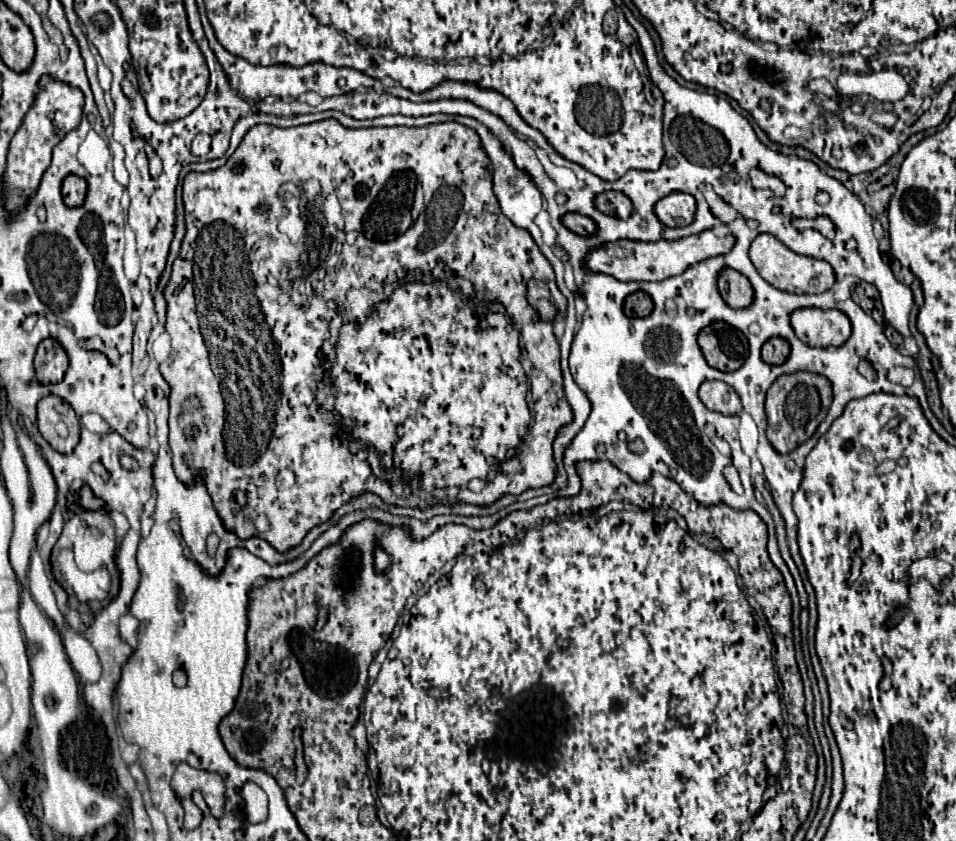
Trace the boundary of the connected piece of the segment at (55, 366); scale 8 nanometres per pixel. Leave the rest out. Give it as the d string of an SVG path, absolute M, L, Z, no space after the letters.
M46 339L40 343L36 357L34 357L34 367L36 367L36 379L42 385L54 385L64 379L64 373L68 369L68 357L66 351L52 339Z

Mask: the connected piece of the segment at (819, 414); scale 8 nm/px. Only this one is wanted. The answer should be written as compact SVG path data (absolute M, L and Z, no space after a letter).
M808 371L778 377L766 395L766 415L768 415L766 435L770 445L782 455L800 447L806 439L814 435L818 425L826 417L830 403L832 403L832 389L826 377Z

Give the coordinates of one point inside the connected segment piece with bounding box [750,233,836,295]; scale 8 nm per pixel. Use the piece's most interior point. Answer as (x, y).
(784, 269)

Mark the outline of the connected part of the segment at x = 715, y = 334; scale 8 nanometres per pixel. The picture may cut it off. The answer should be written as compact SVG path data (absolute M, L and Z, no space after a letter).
M722 321L712 323L698 335L700 349L710 367L720 371L736 371L744 365L750 353L746 335Z

